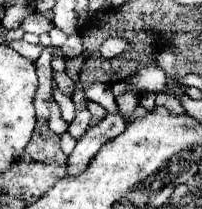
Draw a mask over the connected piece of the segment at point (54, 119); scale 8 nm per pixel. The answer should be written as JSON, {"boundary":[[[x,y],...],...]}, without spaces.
{"boundary":[[[50,102],[50,128],[52,128],[54,132],[62,134],[62,132],[66,132],[66,122],[62,120],[60,110],[58,110],[54,104],[56,104],[56,102]]]}

